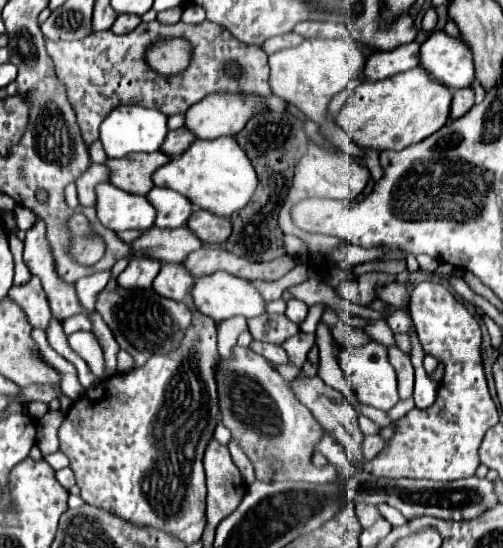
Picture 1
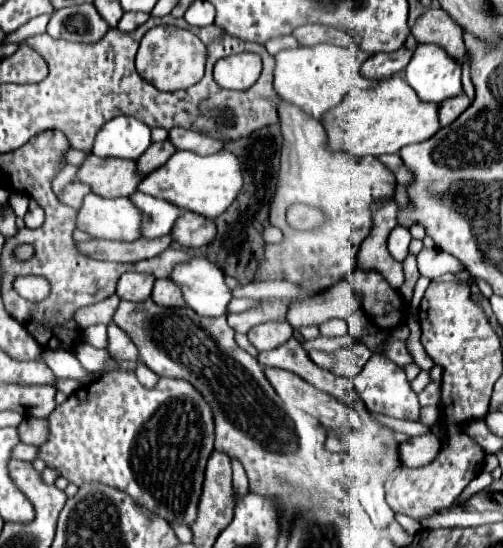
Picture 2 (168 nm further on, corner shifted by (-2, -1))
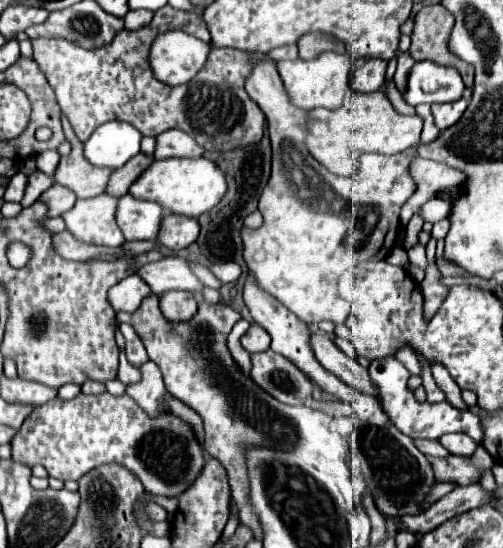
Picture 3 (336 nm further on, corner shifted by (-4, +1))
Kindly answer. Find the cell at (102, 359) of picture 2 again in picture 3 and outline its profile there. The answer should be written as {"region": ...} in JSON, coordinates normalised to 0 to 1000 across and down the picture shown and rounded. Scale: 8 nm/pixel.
{"region":[[[290,659],[274,673],[282,681],[282,692],[274,699],[250,703],[250,717],[266,732],[282,735],[282,746],[290,746],[290,754],[314,757],[314,750],[318,750],[314,728],[330,714],[326,695],[322,695],[322,681],[318,681],[318,673],[314,673],[314,666],[306,659]]]}

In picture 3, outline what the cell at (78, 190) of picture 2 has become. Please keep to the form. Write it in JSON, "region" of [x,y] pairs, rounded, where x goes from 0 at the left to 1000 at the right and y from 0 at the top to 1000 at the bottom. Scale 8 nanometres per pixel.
{"region":[[[107,334],[91,352],[83,352],[80,363],[91,367],[99,396],[115,396],[115,392],[131,389],[151,370],[151,356],[115,334]]]}

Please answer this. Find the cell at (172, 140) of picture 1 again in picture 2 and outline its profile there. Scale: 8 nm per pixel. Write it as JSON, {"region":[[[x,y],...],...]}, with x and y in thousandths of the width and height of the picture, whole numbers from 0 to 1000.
{"region":[[[334,254],[322,257],[322,261],[302,261],[302,265],[294,268],[294,276],[270,294],[270,301],[274,301],[274,316],[294,319],[298,312],[322,305],[322,301],[330,297],[330,290],[334,290],[346,276],[350,276],[350,272],[342,268],[342,261],[338,261]]]}

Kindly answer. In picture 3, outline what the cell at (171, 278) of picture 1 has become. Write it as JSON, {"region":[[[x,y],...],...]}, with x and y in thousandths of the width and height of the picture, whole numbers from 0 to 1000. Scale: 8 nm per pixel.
{"region":[[[330,531],[330,535],[318,535],[314,546],[318,546],[318,564],[326,578],[338,586],[370,586],[394,564],[390,546],[378,542],[378,535],[370,531]]]}

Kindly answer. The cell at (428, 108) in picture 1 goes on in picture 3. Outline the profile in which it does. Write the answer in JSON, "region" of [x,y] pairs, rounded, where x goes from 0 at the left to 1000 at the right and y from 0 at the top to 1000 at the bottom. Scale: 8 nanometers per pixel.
{"region":[[[751,162],[744,170],[700,166],[696,181],[672,199],[624,199],[616,203],[616,279],[660,316],[688,319],[708,312],[712,286],[720,279],[783,283],[823,272],[835,261],[839,243],[835,210],[799,210],[775,188],[767,166]]]}

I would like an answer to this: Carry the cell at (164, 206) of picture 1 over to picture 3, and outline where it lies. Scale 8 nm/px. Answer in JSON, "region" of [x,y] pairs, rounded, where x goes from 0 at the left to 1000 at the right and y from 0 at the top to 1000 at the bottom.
{"region":[[[250,352],[235,367],[231,396],[250,440],[306,440],[322,411],[326,381],[306,367],[274,367],[258,352]]]}

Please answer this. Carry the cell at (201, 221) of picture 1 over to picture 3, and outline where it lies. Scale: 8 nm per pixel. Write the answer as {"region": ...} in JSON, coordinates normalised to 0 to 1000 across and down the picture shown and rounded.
{"region":[[[338,389],[322,400],[314,440],[342,458],[358,458],[378,451],[394,436],[394,429],[398,429],[398,407],[390,400]]]}

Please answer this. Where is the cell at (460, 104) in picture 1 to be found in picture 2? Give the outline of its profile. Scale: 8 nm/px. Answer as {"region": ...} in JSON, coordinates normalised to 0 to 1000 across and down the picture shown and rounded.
{"region":[[[911,173],[907,181],[887,181],[883,188],[871,192],[871,217],[875,217],[875,232],[895,228],[903,217],[915,214],[915,206],[926,203],[926,195],[934,192],[934,181],[926,173]]]}

